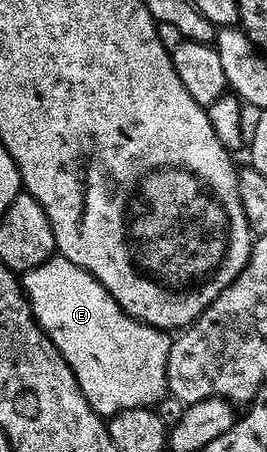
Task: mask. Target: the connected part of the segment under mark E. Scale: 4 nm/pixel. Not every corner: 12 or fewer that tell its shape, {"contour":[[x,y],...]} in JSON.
{"contour":[[55,253],[21,275],[96,413],[168,394],[171,335]]}

